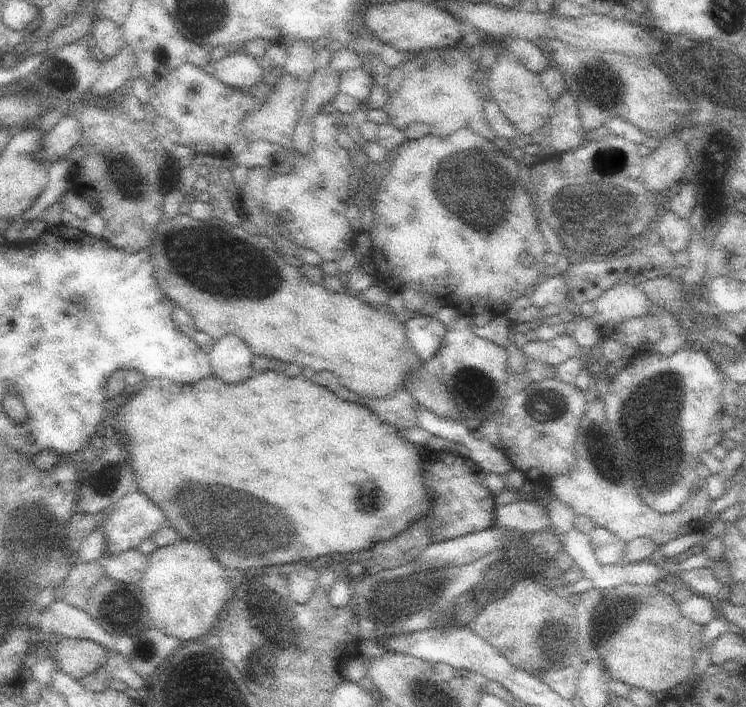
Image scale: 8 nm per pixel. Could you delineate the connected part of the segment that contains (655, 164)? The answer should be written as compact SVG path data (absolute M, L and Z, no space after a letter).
M665 138L659 148L643 158L643 182L649 194L657 196L669 186L681 182L683 172L689 168L689 154L683 138Z

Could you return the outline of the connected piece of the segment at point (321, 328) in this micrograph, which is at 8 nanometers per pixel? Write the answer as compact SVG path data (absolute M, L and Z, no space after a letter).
M183 210L181 212L181 216L177 218L177 220L165 220L165 218L161 218L161 222L157 224L157 232L155 232L155 236L153 236L153 242L151 242L151 248L149 248L149 252L151 252L151 256L153 256L153 262L155 262L155 278L157 278L157 282L159 282L159 286L161 286L161 290L167 294L167 298L175 304L175 306L179 306L179 308L183 308L183 310L187 310L189 314L191 314L191 318L195 320L195 324L197 324L197 330L203 330L205 334L209 334L215 342L217 340L221 340L223 336L227 336L227 334L233 334L233 336L237 336L237 338L241 338L247 346L249 346L249 350L255 354L255 356L261 356L261 358L271 358L271 360L281 360L281 362L285 362L285 364L297 364L297 366L301 366L301 368L311 368L315 374L319 374L319 372L323 372L323 370L329 370L329 372L333 372L333 374L337 374L339 378L341 378L341 382L351 390L351 392L355 392L355 394L359 394L361 398L371 398L371 396L375 396L375 398L391 398L391 396L395 396L397 392L401 392L401 390L407 390L423 408L429 408L435 416L439 416L439 418L445 418L445 420L453 420L453 422L457 422L457 424L463 424L463 418L461 418L461 410L457 410L457 404L453 404L453 400L451 400L451 394L449 394L449 390L445 388L445 386L441 386L441 378L437 378L435 374L429 374L427 372L427 364L425 364L425 360L423 358L419 358L419 354L417 354L417 350L413 348L413 344L409 342L409 334L407 334L407 328L405 328L405 324L403 324L403 320L401 320L401 316L395 316L391 310L387 310L387 308L373 308L373 306L369 306L369 304L365 304L365 302L361 302L361 300L357 300L357 298L353 298L353 296L349 296L345 290L347 290L347 280L343 278L343 276L327 276L325 274L325 278L323 278L323 282L317 286L317 284L311 284L301 272L299 272L299 268L293 268L291 264L287 264L283 258L281 258L281 254L277 252L277 250L265 250L261 244L259 244L259 236L251 236L251 234L247 234L241 226L231 226L231 224L227 224L223 218L211 218L211 220L207 220L207 222L197 222L195 218L191 218L189 214L187 214L187 210Z

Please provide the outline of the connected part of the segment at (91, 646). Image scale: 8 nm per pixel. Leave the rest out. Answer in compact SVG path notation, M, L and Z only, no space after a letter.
M61 638L53 646L53 654L57 660L57 668L75 678L77 682L103 668L107 660L107 650L91 640Z

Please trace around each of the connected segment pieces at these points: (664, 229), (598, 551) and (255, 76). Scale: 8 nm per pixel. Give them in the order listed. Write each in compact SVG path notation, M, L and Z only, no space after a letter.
M661 210L661 216L653 224L653 230L661 236L661 244L667 246L673 254L685 252L691 240L691 226L687 220L679 218L679 214L671 210Z
M587 526L587 536L591 542L591 550L599 564L603 564L603 566L623 564L623 554L625 554L627 542L623 542L611 530L601 528L601 526Z
M243 52L227 54L223 60L213 62L213 68L221 82L239 90L247 90L265 80L265 66Z

